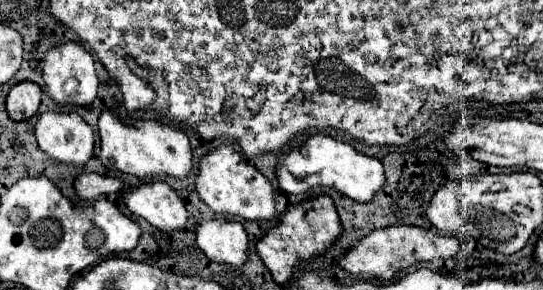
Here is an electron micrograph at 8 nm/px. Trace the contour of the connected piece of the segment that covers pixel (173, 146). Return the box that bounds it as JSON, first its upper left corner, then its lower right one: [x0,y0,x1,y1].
[99,111,193,179]

